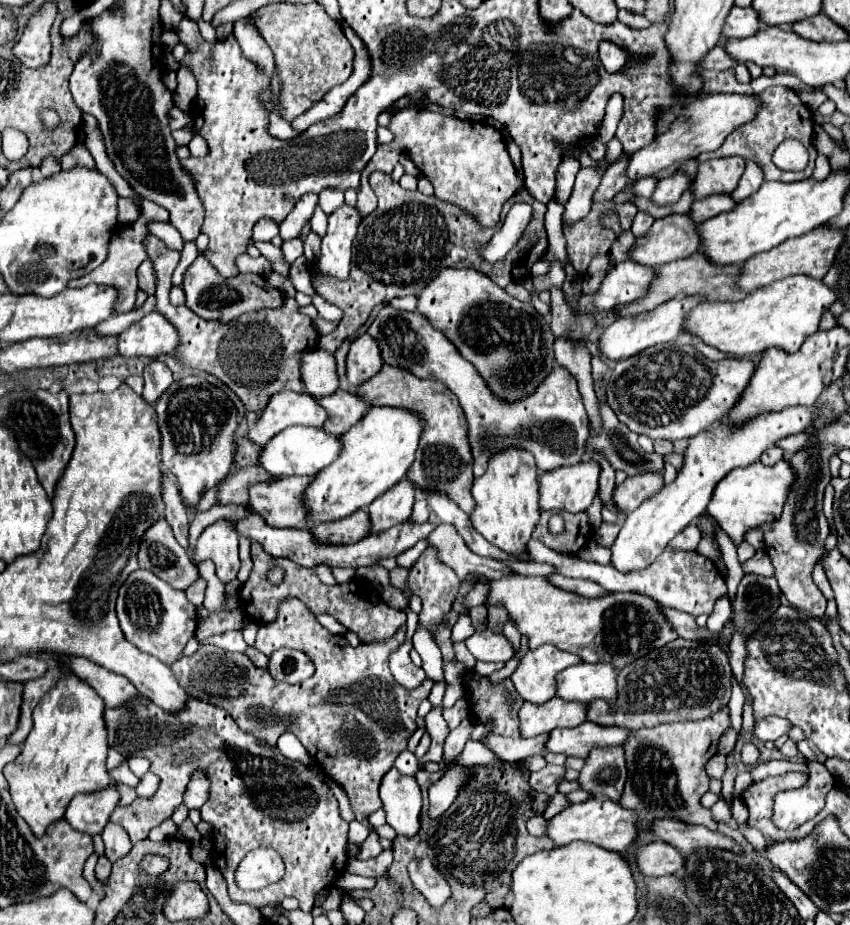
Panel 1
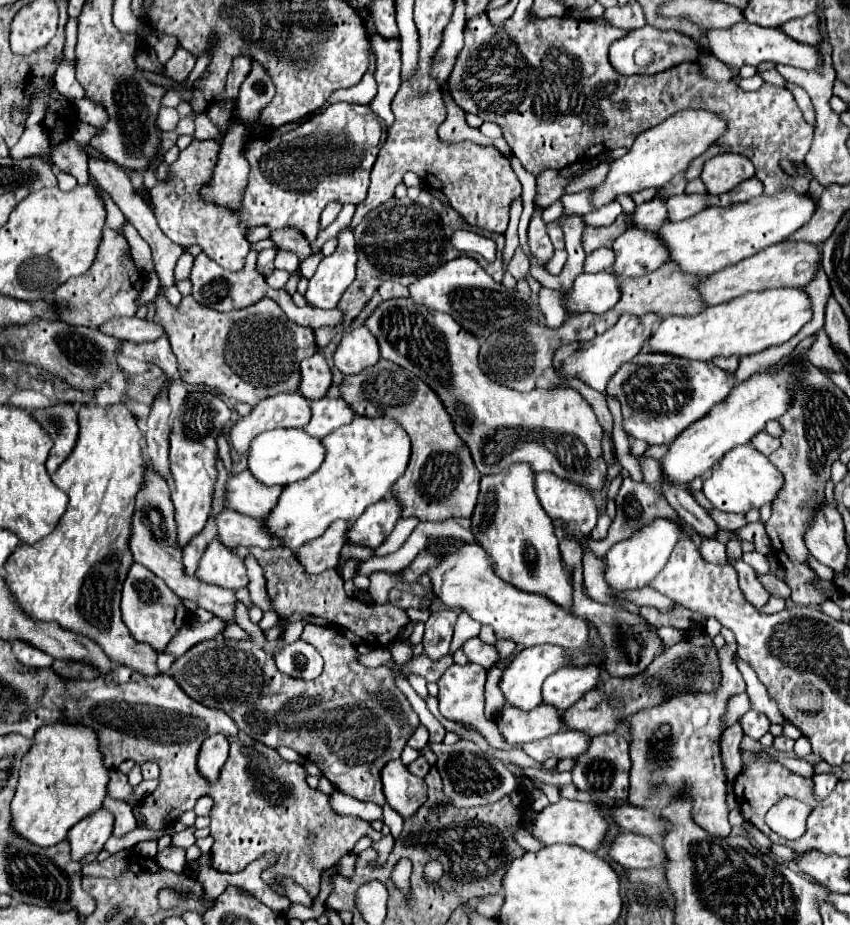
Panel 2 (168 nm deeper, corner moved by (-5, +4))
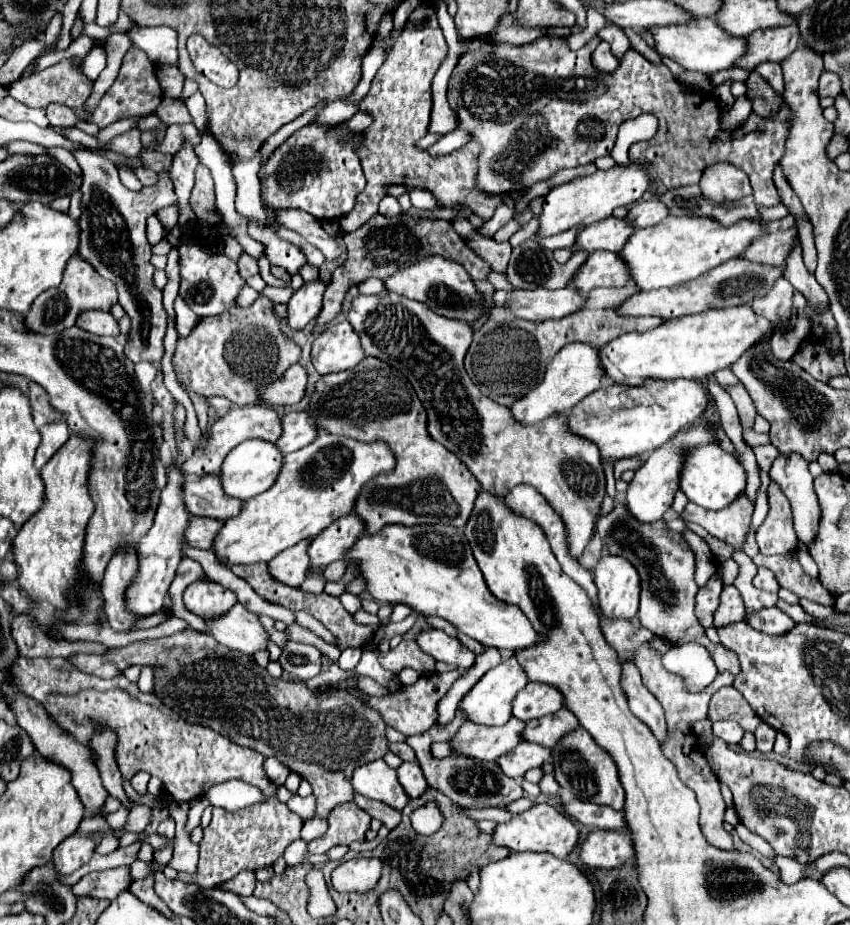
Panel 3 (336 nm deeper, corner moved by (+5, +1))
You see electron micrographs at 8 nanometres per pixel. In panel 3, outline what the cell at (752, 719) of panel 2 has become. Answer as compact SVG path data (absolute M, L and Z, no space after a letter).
M717 721L717 723L713 723L713 733L719 739L723 739L727 745L733 745L733 743L741 741L745 731L735 721Z

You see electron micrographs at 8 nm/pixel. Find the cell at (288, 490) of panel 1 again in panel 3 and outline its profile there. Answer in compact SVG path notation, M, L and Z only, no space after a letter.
M205 475L199 481L183 483L183 501L189 515L213 517L225 521L241 511L243 501L227 497L221 489L221 481L215 475Z

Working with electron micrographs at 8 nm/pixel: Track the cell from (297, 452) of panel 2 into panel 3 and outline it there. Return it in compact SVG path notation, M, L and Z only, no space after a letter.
M249 439L241 445L237 445L223 461L219 477L221 477L221 487L227 495L247 501L263 491L267 491L271 487L271 483L275 483L279 471L281 471L281 453L277 451L277 447L273 443L261 441L261 439Z

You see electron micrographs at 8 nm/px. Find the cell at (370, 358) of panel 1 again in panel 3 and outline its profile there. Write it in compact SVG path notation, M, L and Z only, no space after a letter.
M341 321L313 341L311 363L319 375L353 369L365 357L359 343L359 335L353 331L349 321Z

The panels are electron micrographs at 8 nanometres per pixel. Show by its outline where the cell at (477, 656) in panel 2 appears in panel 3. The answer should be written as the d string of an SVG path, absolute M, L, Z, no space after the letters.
M431 627L423 629L415 637L415 643L419 645L419 649L423 649L435 661L457 665L461 671L469 669L473 665L473 661L475 661L475 653L473 651L463 647L457 639L449 637L441 629L431 629Z

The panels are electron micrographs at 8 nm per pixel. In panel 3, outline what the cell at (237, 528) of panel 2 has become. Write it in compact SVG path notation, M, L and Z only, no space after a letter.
M189 517L189 527L183 533L187 545L197 549L211 549L213 539L221 527L221 521L207 517Z

